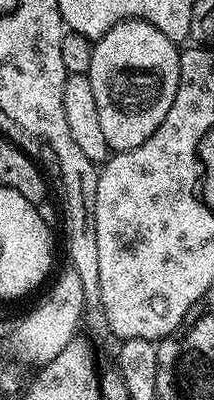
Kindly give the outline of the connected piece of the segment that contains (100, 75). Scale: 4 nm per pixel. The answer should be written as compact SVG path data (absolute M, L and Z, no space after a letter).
M130 19L120 21L118 25L102 33L92 46L92 51L87 76L95 95L95 107L103 139L113 151L139 147L139 143L147 140L160 127L167 111L171 111L171 103L175 103L175 95L181 82L181 53L178 46L150 21Z

